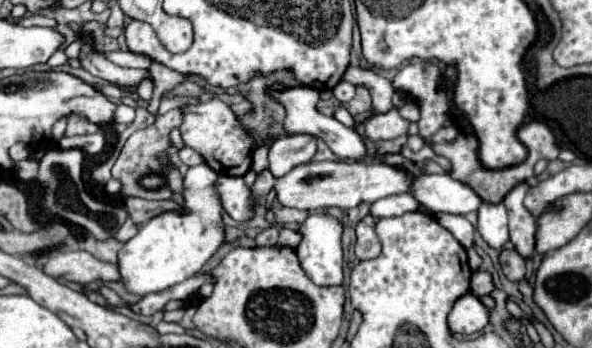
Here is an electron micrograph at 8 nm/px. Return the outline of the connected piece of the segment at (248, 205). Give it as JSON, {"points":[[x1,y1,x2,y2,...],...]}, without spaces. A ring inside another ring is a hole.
{"points":[[219,175,215,181,217,195,221,199,221,207,235,221,247,221,253,215,253,199,249,187,241,177]]}

